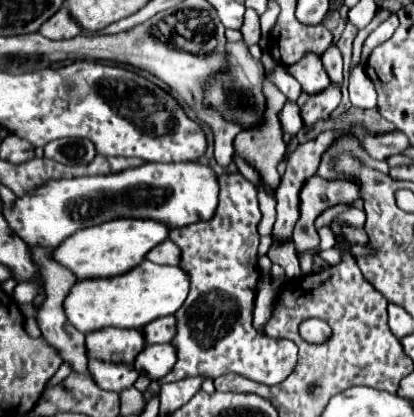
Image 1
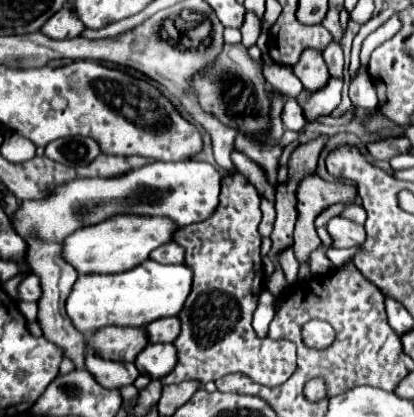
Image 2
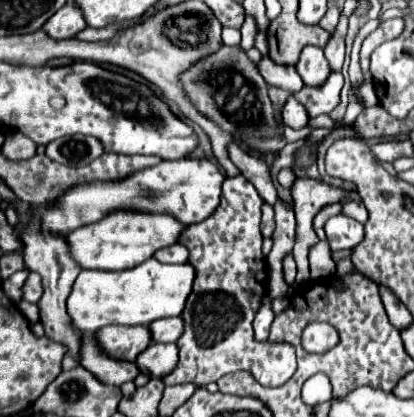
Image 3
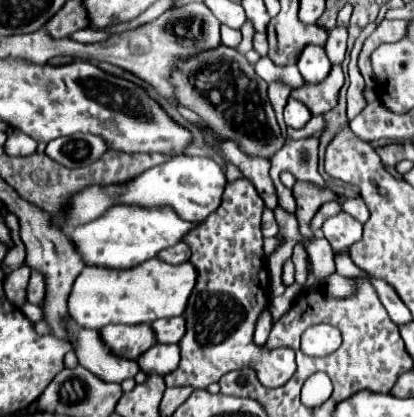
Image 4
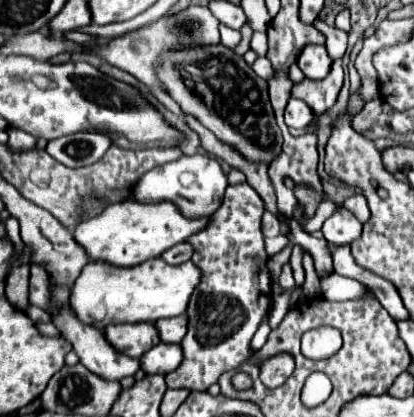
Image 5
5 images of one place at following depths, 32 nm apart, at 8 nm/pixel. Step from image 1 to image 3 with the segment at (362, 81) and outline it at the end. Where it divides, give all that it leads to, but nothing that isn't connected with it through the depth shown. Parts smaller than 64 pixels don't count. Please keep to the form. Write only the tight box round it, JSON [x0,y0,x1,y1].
[358,82,378,106]

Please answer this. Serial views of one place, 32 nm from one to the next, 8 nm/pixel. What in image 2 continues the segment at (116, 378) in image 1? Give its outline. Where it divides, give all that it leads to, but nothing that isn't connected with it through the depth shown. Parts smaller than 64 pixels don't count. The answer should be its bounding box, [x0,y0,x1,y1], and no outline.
[84,352,138,388]

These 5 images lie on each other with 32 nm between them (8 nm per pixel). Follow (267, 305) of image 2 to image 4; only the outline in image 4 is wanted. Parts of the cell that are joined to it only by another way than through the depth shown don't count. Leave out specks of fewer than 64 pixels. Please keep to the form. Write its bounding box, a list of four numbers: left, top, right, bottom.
[254,310,272,346]

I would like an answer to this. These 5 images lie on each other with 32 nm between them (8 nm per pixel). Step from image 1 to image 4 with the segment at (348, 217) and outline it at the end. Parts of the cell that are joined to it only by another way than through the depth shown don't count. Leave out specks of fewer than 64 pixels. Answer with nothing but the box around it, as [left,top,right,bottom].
[342,196,368,222]

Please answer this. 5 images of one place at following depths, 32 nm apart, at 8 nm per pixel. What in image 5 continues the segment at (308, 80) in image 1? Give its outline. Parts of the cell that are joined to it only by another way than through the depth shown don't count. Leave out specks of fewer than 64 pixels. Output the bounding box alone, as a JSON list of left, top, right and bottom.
[298,44,332,80]

